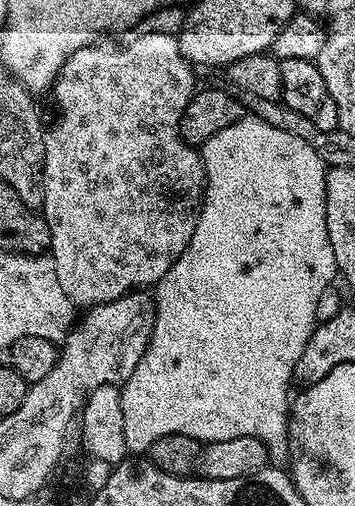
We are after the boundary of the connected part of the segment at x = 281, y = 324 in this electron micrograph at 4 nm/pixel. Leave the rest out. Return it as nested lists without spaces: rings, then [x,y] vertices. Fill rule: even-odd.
[[[252,115],[244,116],[243,120],[233,123],[229,127],[225,127],[225,131],[217,131],[217,135],[213,135],[213,139],[209,139],[201,147],[201,156],[203,159],[203,175],[205,184],[203,187],[203,204],[199,207],[199,218],[195,224],[193,231],[193,239],[189,243],[189,247],[185,247],[185,251],[181,251],[181,255],[177,259],[177,263],[173,263],[173,267],[169,267],[169,271],[165,271],[165,275],[159,280],[158,285],[154,286],[153,296],[155,299],[155,322],[153,323],[153,335],[147,344],[145,355],[141,355],[141,363],[137,363],[137,367],[133,371],[133,375],[129,375],[129,379],[123,382],[121,386],[121,408],[124,411],[125,423],[125,447],[128,454],[139,455],[135,453],[146,454],[150,450],[151,444],[157,439],[161,439],[161,435],[189,435],[193,439],[197,439],[200,443],[210,443],[213,441],[224,441],[225,439],[237,439],[238,437],[255,437],[264,445],[268,451],[270,460],[275,463],[283,463],[288,460],[289,446],[287,444],[287,419],[289,416],[289,396],[287,397],[287,388],[293,385],[295,368],[297,367],[297,359],[301,359],[301,351],[305,351],[305,343],[309,343],[311,333],[315,330],[319,313],[319,300],[323,297],[323,292],[331,285],[331,280],[336,280],[337,270],[335,268],[335,260],[333,259],[333,247],[329,245],[329,235],[325,227],[325,179],[327,178],[328,166],[324,164],[324,158],[321,153],[314,149],[304,139],[299,139],[296,135],[289,135],[288,132],[279,131],[276,127],[271,127],[269,123],[265,123],[261,118]]]

